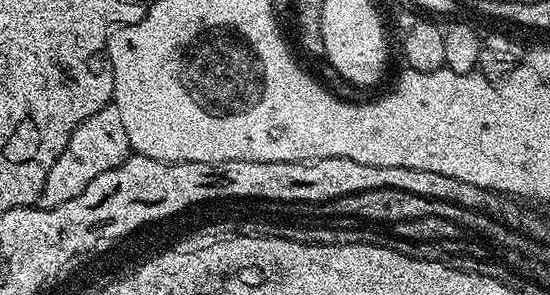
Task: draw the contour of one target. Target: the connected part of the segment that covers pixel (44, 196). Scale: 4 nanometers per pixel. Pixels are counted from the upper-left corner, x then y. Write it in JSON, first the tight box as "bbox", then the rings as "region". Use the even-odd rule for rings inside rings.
{"bbox":[38,105,132,207],"region":[[[108,105],[102,107],[97,113],[93,113],[69,137],[69,145],[57,157],[53,169],[49,169],[49,177],[45,177],[45,185],[39,194],[38,206],[56,207],[65,205],[73,197],[93,181],[93,177],[101,177],[105,169],[113,169],[126,161],[127,156],[132,154],[129,133],[125,133],[125,124],[121,122],[121,113],[114,107]]]}

